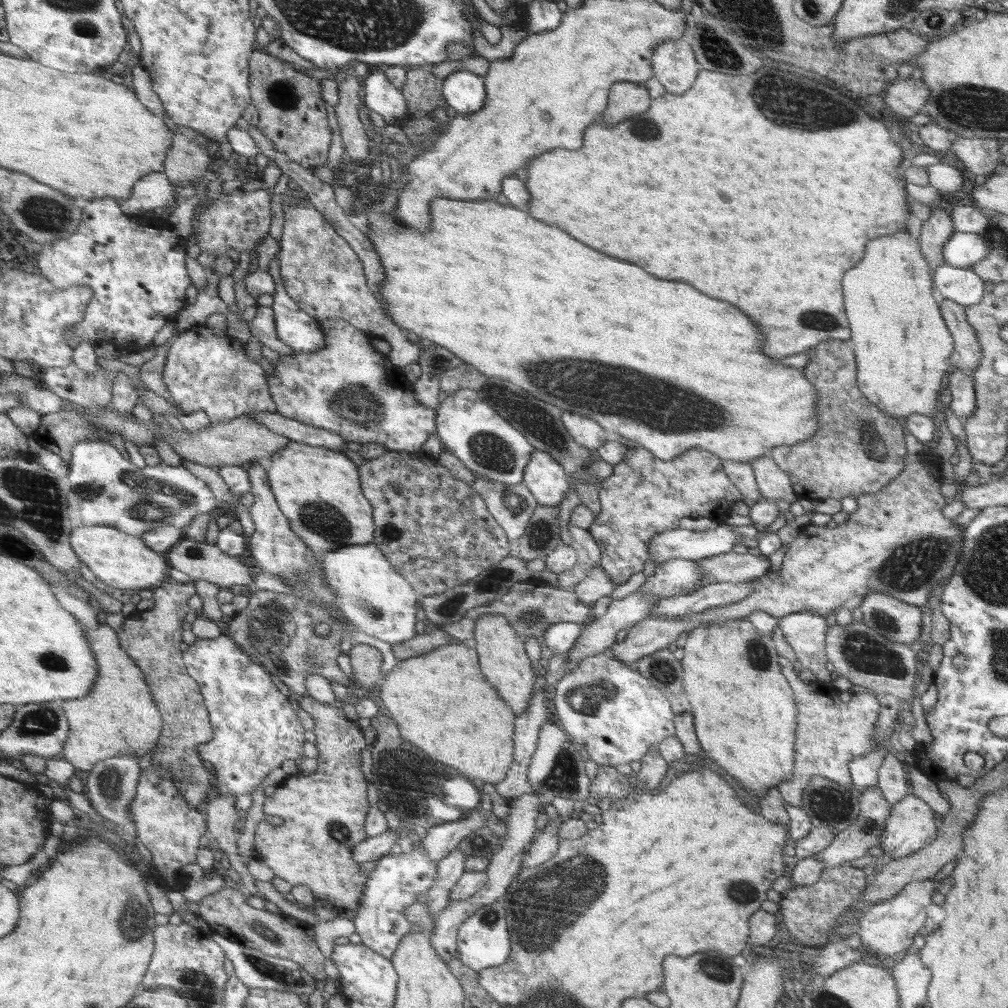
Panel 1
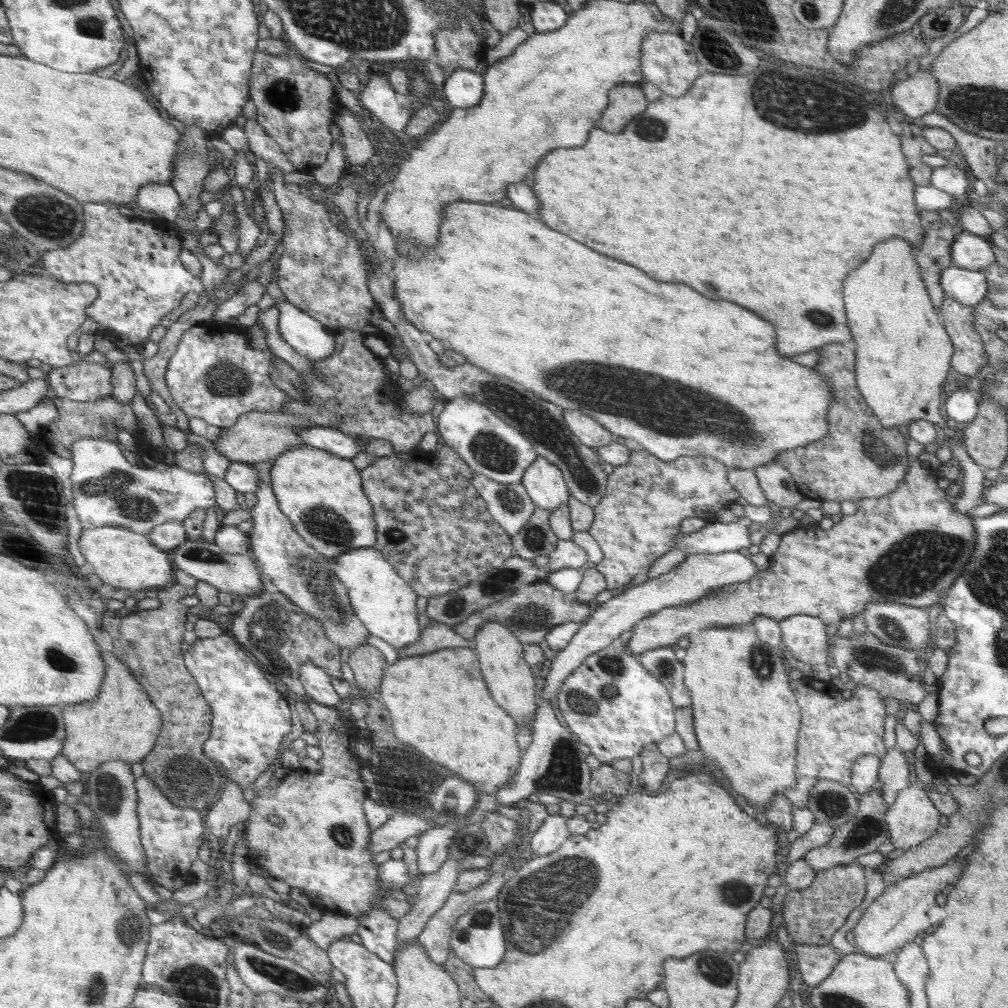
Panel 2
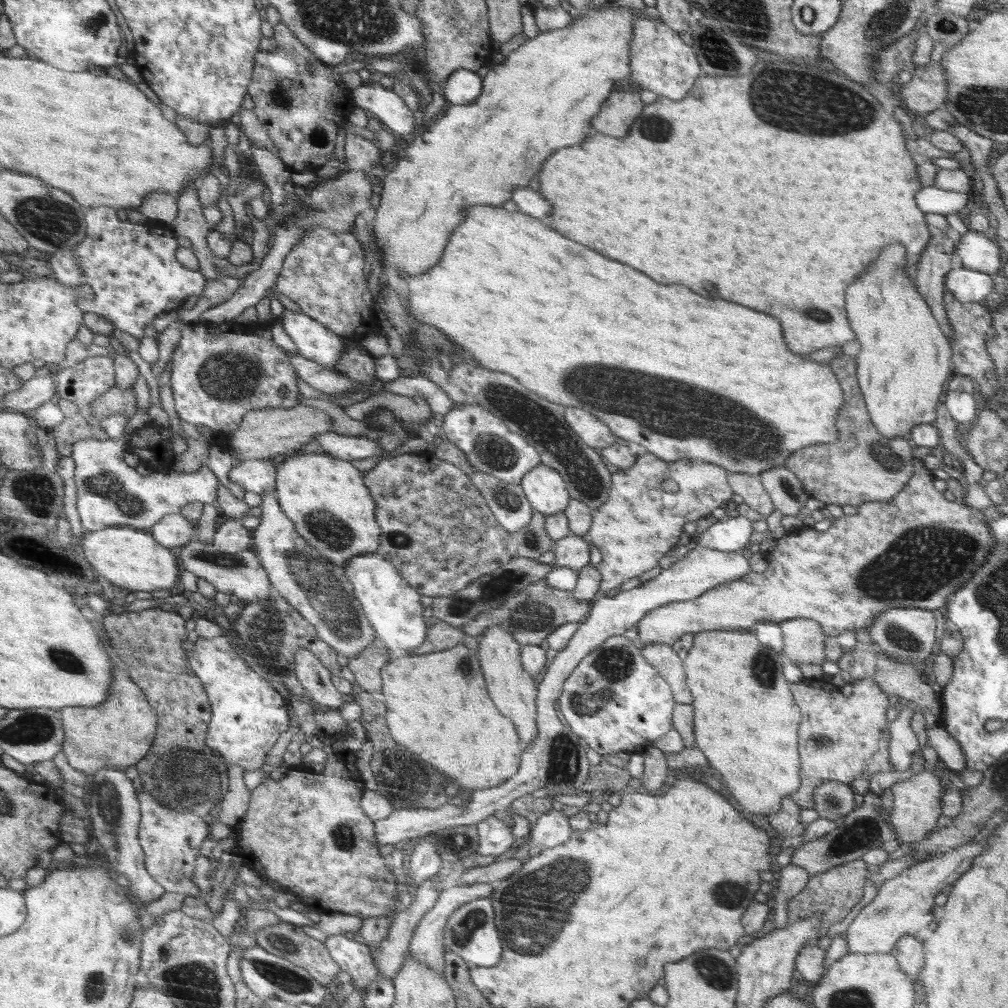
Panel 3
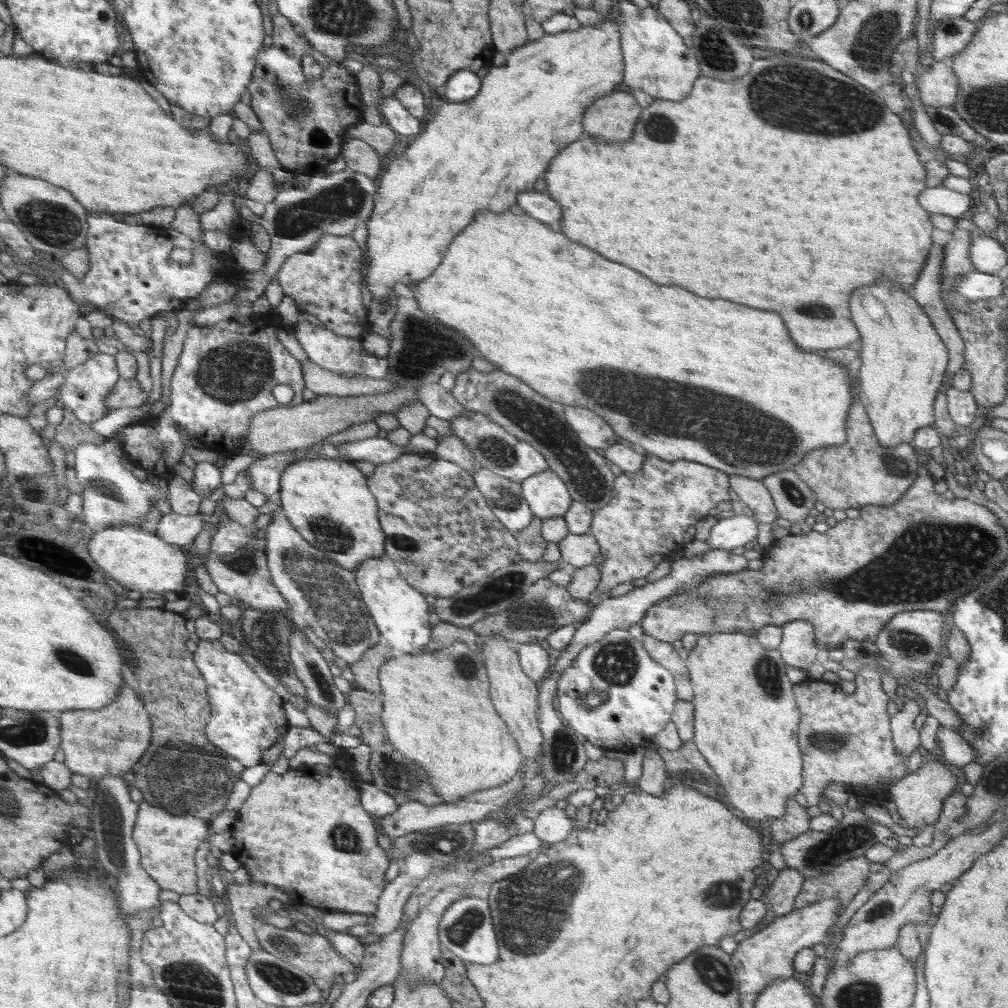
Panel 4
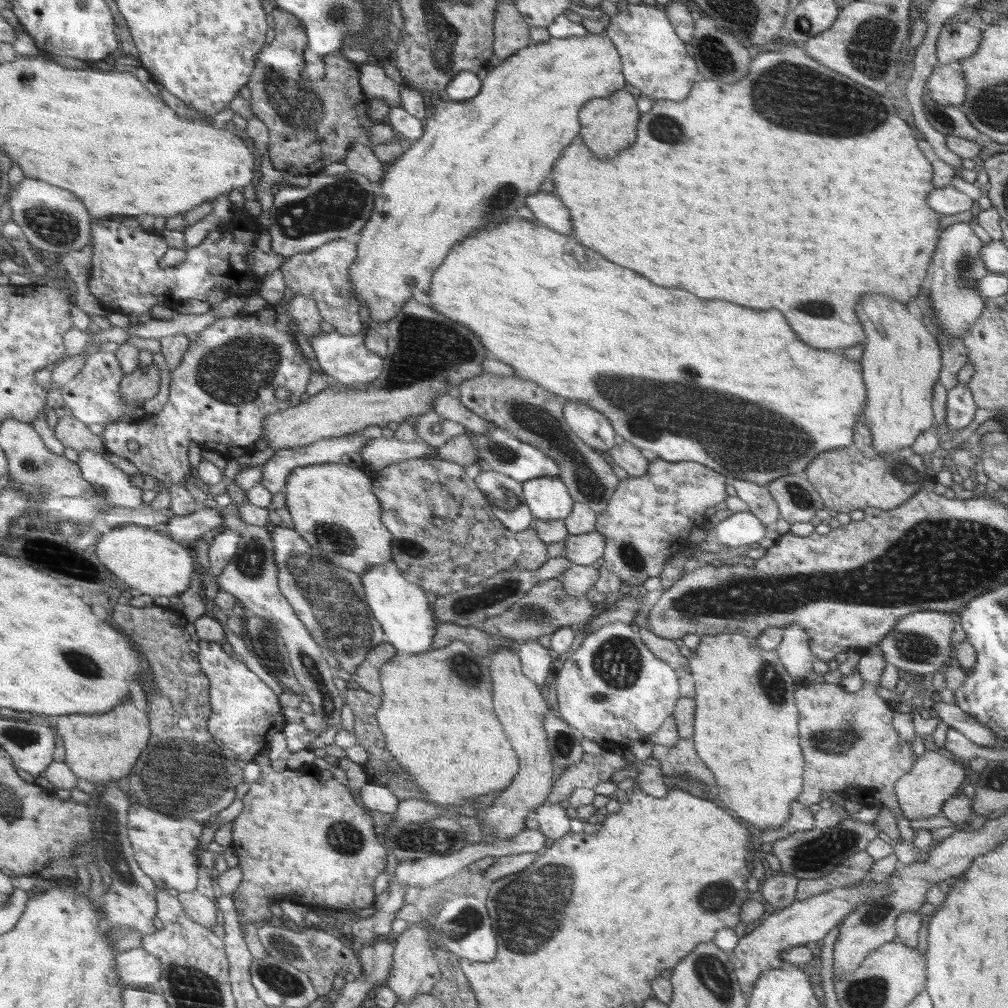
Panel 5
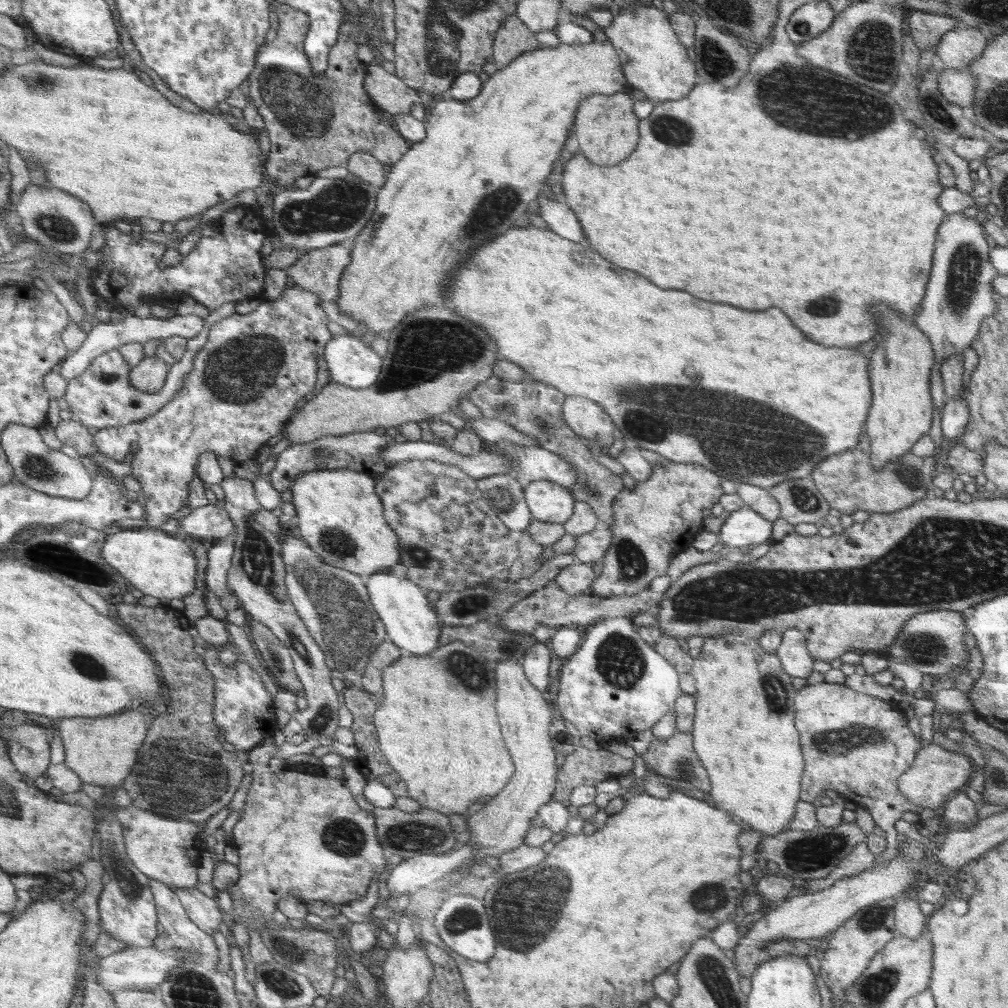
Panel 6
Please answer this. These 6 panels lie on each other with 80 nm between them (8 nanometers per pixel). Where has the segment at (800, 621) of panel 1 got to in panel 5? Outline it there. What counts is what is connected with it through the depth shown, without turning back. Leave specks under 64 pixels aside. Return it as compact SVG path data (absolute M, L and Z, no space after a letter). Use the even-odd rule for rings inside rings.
M799 624L783 627L783 637L775 648L783 664L795 677L806 677L812 672L812 651L810 636L806 629Z

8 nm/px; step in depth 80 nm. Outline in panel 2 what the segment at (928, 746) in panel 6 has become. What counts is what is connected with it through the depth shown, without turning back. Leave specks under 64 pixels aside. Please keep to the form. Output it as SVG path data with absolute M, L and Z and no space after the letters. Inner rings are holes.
M918 759L914 762L916 771L916 781L910 784L908 789L898 793L896 801L890 805L885 814L885 822L888 826L890 834L890 844L896 848L896 854L907 851L909 848L918 846L920 843L928 841L928 838L936 835L938 829L938 820L940 820L940 810L930 800L930 790L934 788L932 785L932 774L930 767Z

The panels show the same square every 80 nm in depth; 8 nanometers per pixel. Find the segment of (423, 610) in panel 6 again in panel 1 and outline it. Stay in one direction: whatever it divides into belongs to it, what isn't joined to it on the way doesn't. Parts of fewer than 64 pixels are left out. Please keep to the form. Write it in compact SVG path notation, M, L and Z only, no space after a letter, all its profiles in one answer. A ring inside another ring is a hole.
M372 542L368 544L357 544L334 549L325 553L318 554L318 563L322 567L323 580L331 588L335 599L333 604L339 608L339 612L352 624L369 634L391 644L400 644L416 636L414 632L414 604L418 602L418 596L411 587L411 584L398 571L389 564L386 556L382 554L377 544Z

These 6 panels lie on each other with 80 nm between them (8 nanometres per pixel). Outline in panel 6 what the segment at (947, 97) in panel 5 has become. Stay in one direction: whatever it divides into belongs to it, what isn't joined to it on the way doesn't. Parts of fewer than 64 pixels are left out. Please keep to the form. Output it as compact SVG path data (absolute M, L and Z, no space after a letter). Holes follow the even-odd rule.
M946 69L938 78L938 87L942 96L948 102L957 104L960 107L970 107L973 101L974 89L976 89L974 76L967 70Z

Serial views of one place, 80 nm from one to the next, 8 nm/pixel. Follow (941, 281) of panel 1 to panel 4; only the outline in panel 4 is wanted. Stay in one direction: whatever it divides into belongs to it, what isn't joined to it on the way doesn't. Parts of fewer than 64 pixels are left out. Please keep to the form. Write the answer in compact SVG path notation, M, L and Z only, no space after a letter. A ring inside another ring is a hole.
M974 271L972 275L962 276L962 280L958 280L957 290L968 300L992 299L1002 294L1004 284L996 273L990 275Z

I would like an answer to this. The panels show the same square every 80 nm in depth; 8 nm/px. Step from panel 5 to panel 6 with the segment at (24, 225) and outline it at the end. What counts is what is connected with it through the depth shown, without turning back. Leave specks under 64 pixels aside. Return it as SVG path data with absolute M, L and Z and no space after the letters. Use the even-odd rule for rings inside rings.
M30 183L14 209L23 219L21 226L29 238L37 240L50 251L65 253L67 256L86 253L100 228L90 204L58 187Z

